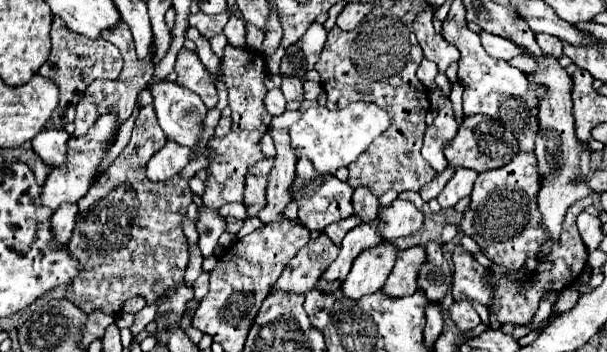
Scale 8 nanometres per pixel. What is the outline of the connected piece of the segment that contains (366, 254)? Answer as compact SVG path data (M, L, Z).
M381 243L363 251L351 265L349 275L341 283L341 291L347 299L357 301L365 295L381 289L387 273L391 273L391 265L395 263L397 249L389 243Z

